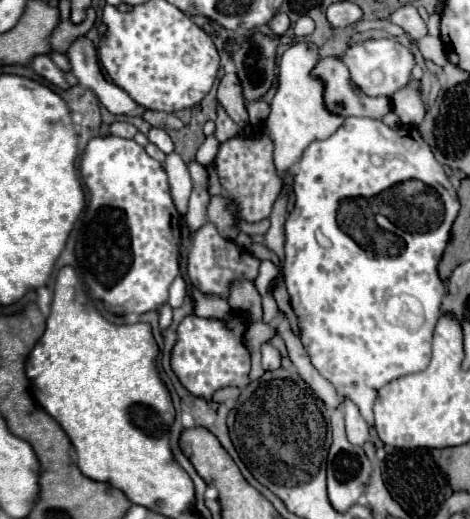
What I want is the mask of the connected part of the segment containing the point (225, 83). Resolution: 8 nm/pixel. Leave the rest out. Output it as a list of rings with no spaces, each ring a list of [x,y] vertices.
[[[226,73],[218,85],[218,103],[226,109],[229,117],[244,127],[249,123],[248,113],[242,95],[242,85],[236,73]]]

